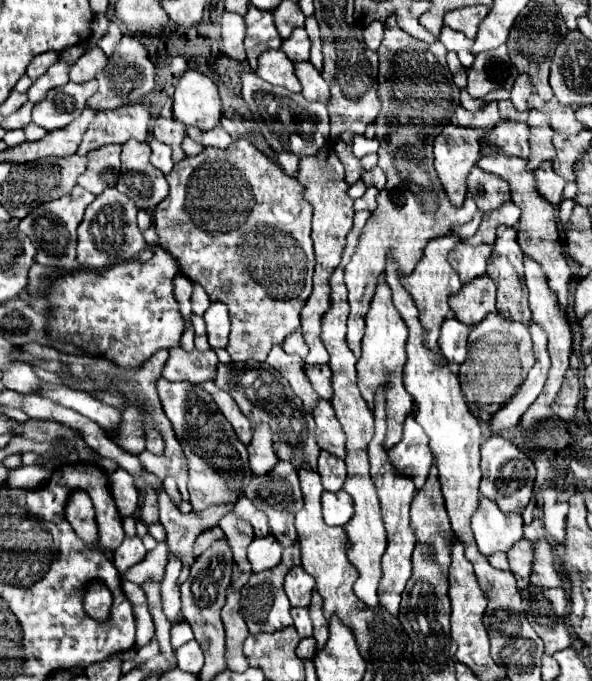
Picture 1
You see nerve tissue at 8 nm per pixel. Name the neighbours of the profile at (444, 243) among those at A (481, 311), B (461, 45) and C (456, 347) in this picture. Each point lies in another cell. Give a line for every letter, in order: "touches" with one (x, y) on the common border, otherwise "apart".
A: touches (453, 293)
B: apart
C: touches (439, 335)

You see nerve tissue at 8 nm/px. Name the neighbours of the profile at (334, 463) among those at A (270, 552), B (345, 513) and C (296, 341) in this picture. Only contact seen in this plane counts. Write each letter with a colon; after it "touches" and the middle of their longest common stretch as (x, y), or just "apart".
A: apart
B: touches (333, 491)
C: apart

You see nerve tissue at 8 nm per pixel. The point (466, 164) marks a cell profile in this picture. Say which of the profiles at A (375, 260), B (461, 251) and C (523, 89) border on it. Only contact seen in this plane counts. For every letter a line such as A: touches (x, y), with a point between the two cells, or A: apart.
A: touches (449, 197)
B: apart
C: apart

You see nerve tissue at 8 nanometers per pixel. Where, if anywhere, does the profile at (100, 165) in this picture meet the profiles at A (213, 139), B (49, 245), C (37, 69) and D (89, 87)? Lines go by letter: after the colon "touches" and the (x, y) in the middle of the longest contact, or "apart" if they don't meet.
A: apart
B: touches (86, 189)
C: apart
D: apart

